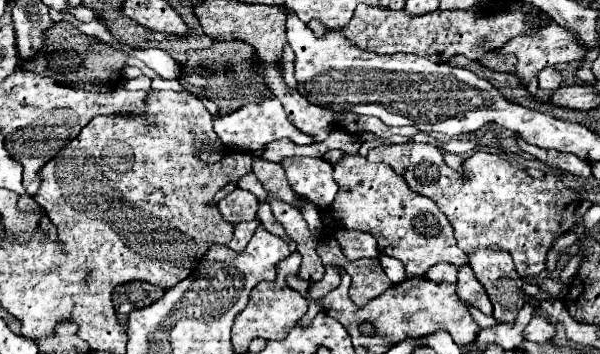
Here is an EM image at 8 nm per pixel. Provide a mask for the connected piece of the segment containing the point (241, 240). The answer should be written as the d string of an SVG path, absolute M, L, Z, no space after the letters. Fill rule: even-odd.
M254 219L254 221L248 221L248 223L238 223L236 227L234 227L234 239L228 243L228 247L232 249L232 251L244 251L246 249L246 245L248 245L248 241L252 239L252 235L254 235L254 229L258 227L258 219Z

